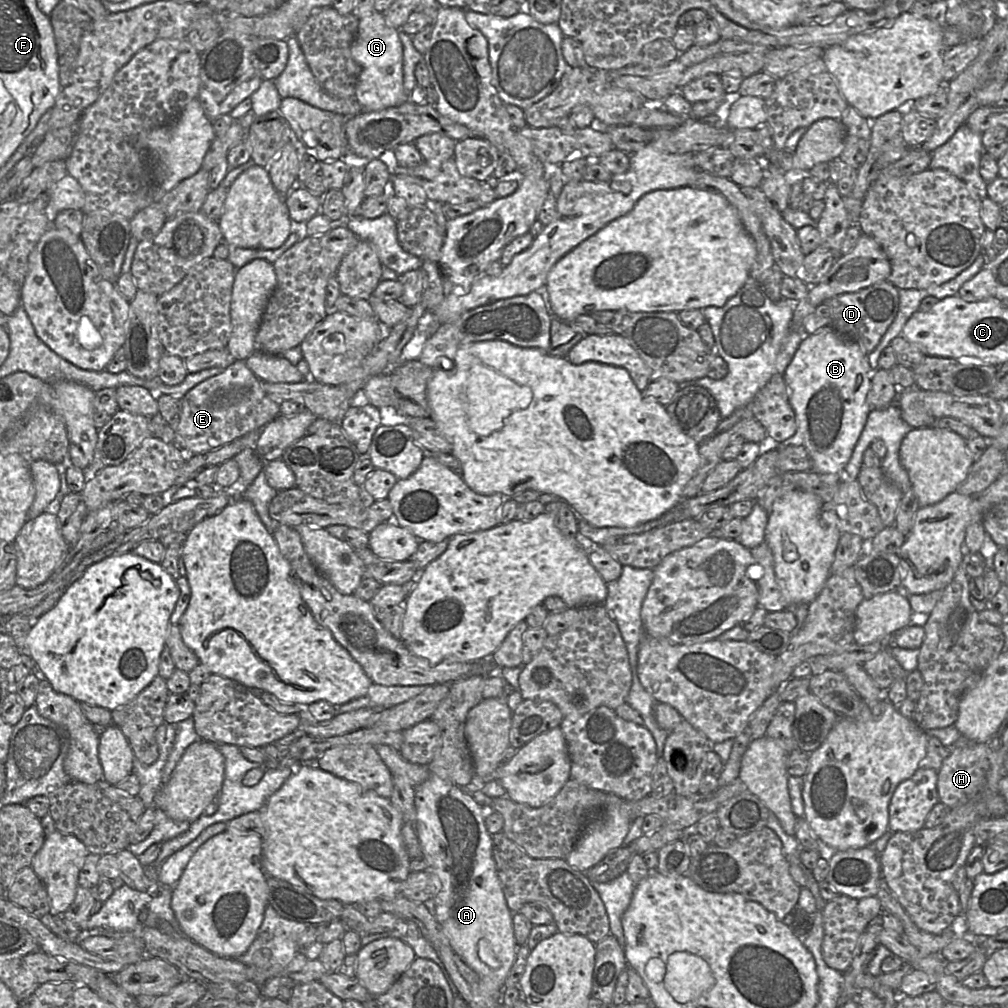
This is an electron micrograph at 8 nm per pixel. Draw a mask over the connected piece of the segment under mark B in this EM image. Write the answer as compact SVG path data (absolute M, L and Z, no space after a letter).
M830 325L815 333L804 335L784 379L789 390L789 401L794 410L799 444L803 444L813 461L813 470L820 474L843 475L871 411L868 394L872 369L867 353L860 345L837 333Z

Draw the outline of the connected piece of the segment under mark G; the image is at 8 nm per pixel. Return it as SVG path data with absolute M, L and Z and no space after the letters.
M374 11L359 20L351 55L361 68L355 95L363 111L380 111L409 101L403 85L403 46L399 29L389 26L382 13Z

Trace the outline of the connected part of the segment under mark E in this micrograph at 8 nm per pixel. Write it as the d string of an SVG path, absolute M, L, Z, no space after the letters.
M236 360L220 374L212 376L189 390L183 397L175 444L187 455L198 455L218 449L249 432L261 429L280 415L280 404L270 399L261 381L245 361Z

